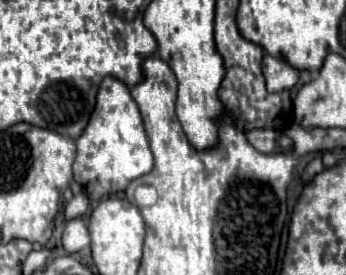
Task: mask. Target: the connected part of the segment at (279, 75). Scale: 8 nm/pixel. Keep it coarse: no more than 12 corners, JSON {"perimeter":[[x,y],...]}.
{"perimeter":[[266,54],[268,92],[292,88],[300,76],[286,60]]}

